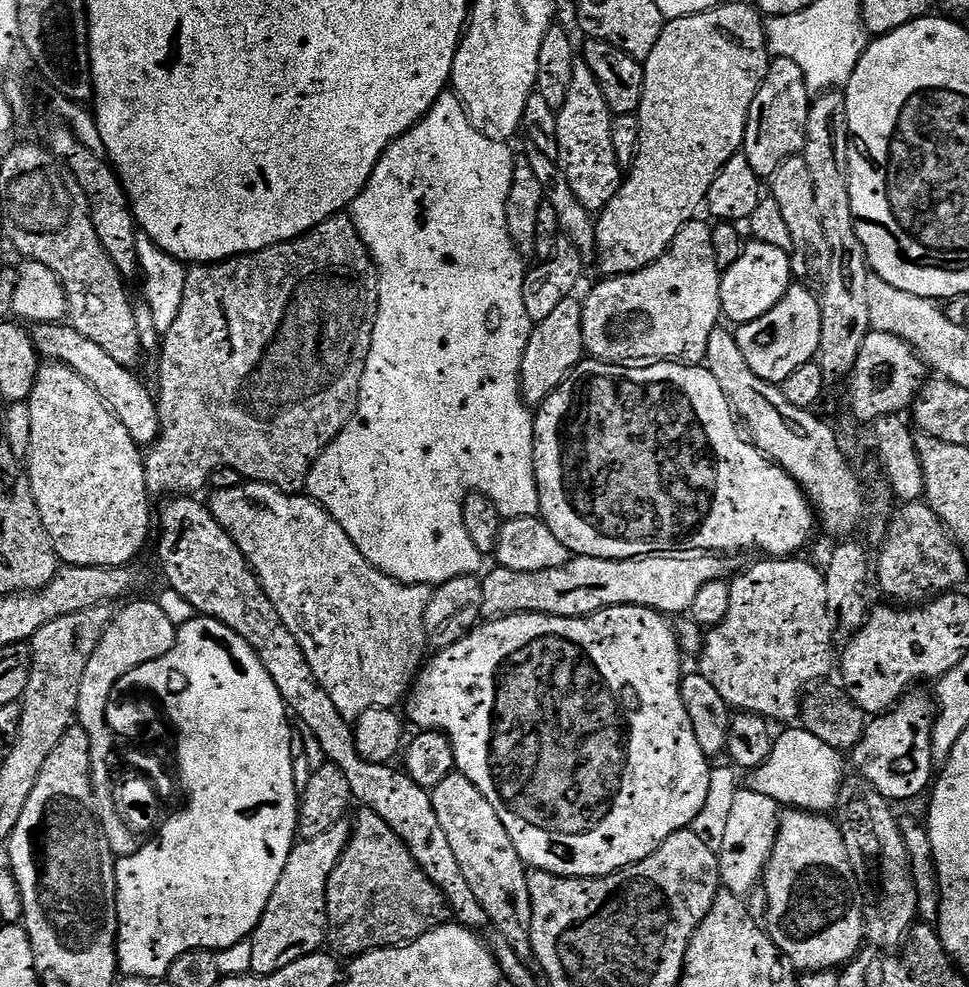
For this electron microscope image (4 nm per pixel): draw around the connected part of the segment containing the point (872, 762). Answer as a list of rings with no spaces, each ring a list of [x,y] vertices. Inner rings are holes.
[[[920,690],[909,691],[889,712],[881,712],[867,721],[864,737],[854,749],[856,768],[861,777],[876,788],[889,802],[912,800],[929,791],[934,780],[934,761],[932,759],[932,731],[936,722],[937,705],[931,695],[923,696]]]

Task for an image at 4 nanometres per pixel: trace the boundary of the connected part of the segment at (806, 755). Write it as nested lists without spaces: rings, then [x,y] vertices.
[[[803,726],[792,727],[796,728],[788,732],[788,752],[773,751],[766,762],[751,769],[750,787],[758,794],[766,794],[766,798],[776,798],[780,802],[788,796],[787,807],[792,810],[831,813],[837,807],[840,789],[846,780],[845,757],[826,746],[826,742],[812,739]]]

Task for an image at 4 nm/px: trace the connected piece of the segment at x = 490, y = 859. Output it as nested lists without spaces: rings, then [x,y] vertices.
[[[454,771],[436,788],[431,789],[434,810],[438,816],[438,822],[442,825],[442,830],[449,839],[450,847],[453,848],[454,858],[462,868],[462,874],[466,877],[466,882],[470,883],[470,890],[474,893],[481,903],[482,908],[486,910],[491,927],[496,928],[496,933],[502,940],[506,941],[511,949],[514,950],[520,960],[532,971],[539,971],[540,963],[533,954],[533,942],[531,930],[533,924],[533,903],[530,900],[528,868],[524,860],[517,852],[513,839],[506,831],[506,826],[502,826],[502,820],[498,817],[498,812],[494,810],[490,802],[486,801],[484,795],[468,777]]]

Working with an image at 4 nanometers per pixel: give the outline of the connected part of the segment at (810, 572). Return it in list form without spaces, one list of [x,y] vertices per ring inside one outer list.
[[[760,558],[740,577],[737,575],[730,583],[730,610],[724,621],[705,635],[704,647],[698,653],[698,671],[726,698],[729,708],[753,712],[769,722],[795,721],[806,689],[823,681],[827,677],[824,675],[834,668],[834,613],[828,608],[824,574],[810,561],[800,559]]]

